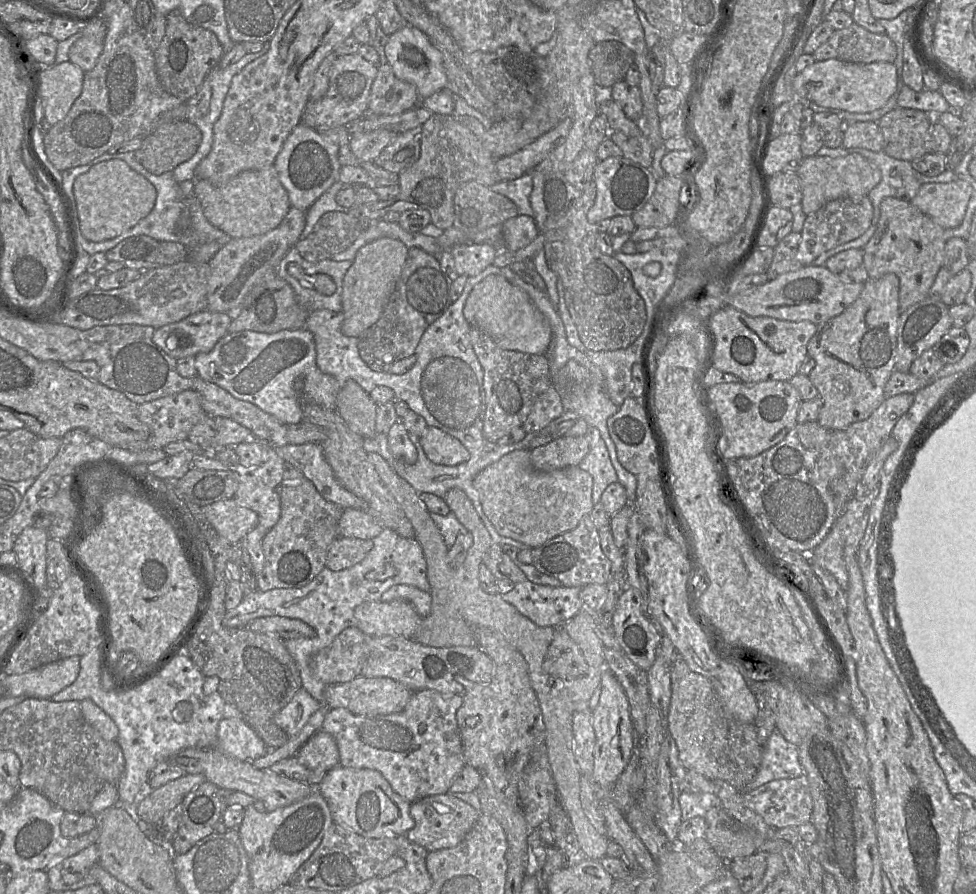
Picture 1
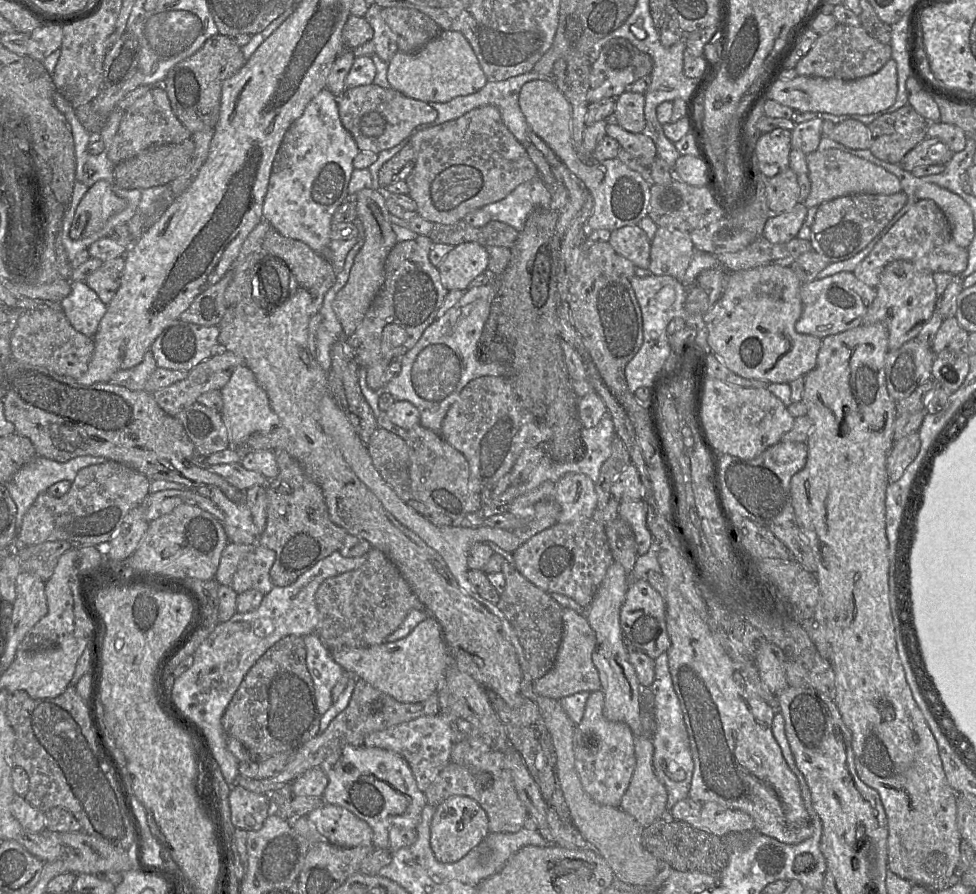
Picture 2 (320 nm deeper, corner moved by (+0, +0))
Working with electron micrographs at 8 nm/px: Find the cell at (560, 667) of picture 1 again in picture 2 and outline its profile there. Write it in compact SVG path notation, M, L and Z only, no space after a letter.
M565 608L562 610L562 621L563 635L555 663L549 672L534 682L534 691L538 695L560 700L579 692L601 690L599 674L592 661L596 636L586 616Z

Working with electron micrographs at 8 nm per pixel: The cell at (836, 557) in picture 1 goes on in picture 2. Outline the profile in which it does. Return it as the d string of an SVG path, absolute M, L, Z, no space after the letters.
M918 431L912 432L893 442L886 461L888 482L897 481L908 465L915 459L920 449Z

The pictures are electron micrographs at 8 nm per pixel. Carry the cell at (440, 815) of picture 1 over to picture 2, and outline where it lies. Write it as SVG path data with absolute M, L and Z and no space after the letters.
M451 796L435 807L430 832L431 848L438 861L456 862L477 847L489 832L488 816L474 799L468 796Z

